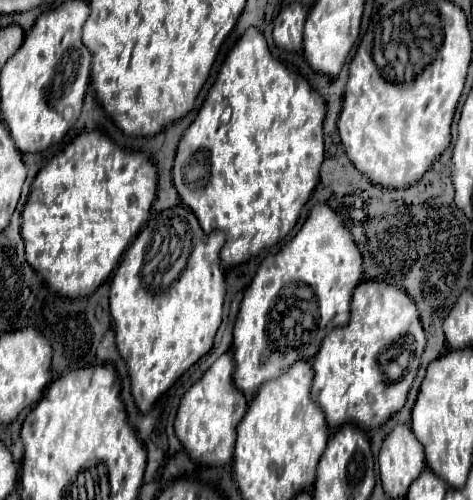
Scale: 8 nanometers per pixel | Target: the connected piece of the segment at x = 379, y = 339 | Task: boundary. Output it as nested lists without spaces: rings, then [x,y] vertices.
[[[364,281],[354,289],[350,323],[332,329],[314,357],[310,397],[324,409],[330,427],[344,423],[380,427],[404,407],[424,345],[426,337],[414,301],[398,287]]]

